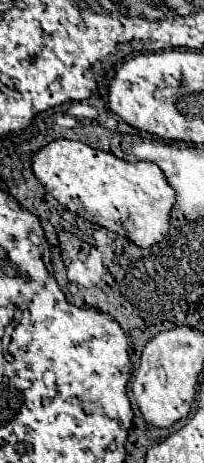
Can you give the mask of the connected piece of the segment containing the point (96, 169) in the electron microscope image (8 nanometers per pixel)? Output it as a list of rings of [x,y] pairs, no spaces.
[[[57,139],[31,155],[31,167],[37,181],[63,207],[91,223],[129,237],[139,247],[155,245],[169,227],[175,191],[167,185],[163,171],[155,163],[127,163],[81,141]]]

